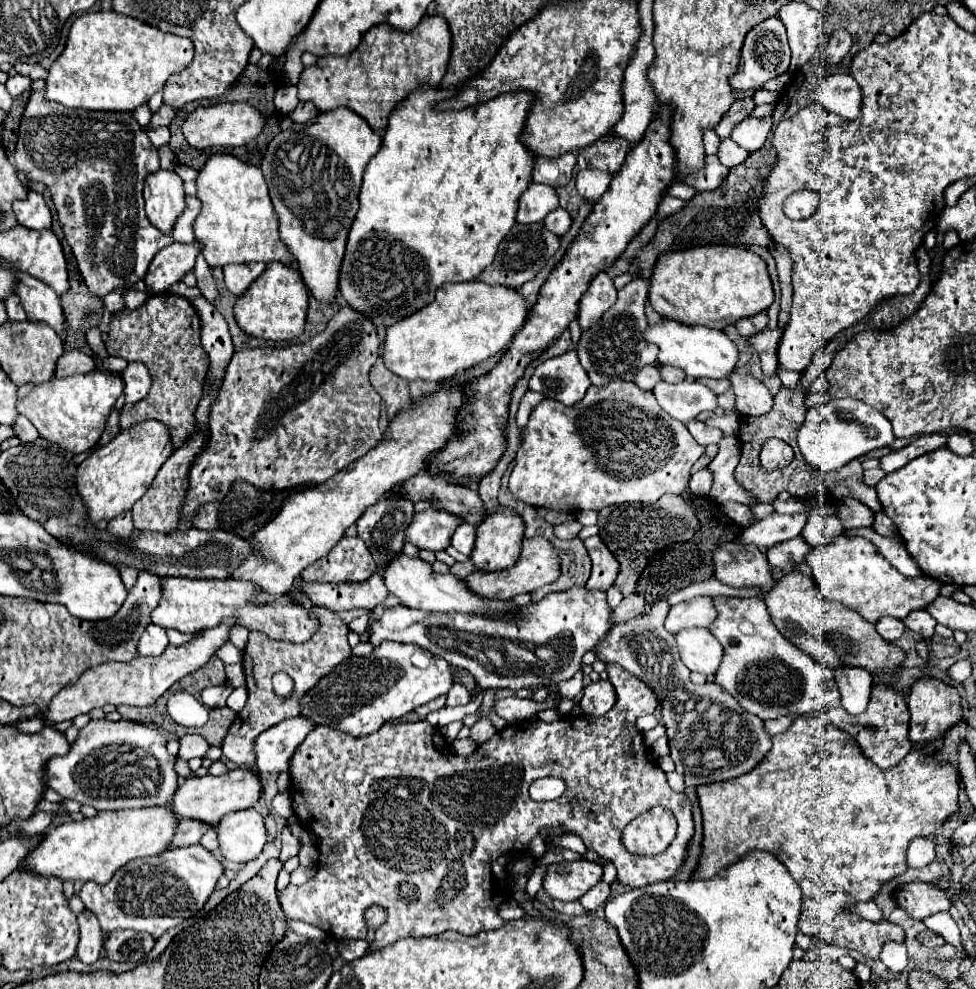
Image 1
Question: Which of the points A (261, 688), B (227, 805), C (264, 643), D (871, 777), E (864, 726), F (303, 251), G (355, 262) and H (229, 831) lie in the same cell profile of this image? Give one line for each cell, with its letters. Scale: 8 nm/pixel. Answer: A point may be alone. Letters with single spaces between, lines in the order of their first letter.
A C
B
D
E
F
G
H

